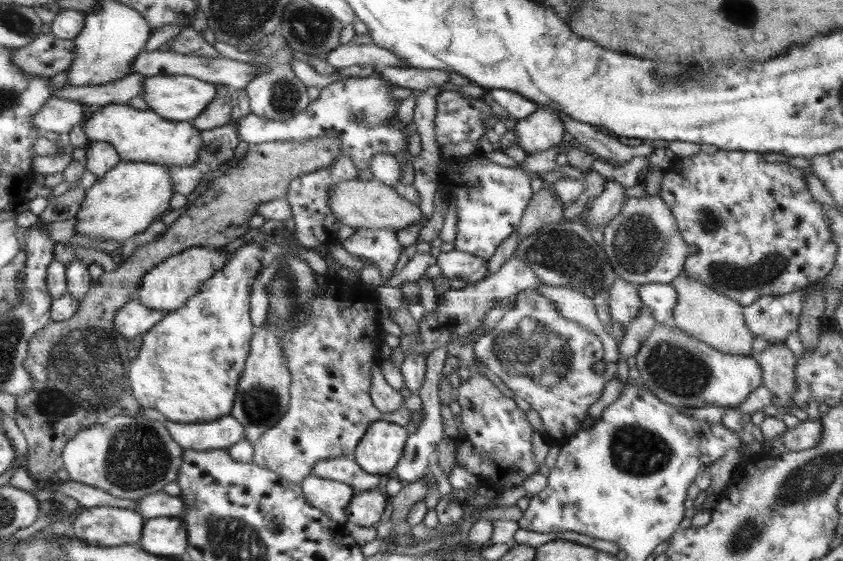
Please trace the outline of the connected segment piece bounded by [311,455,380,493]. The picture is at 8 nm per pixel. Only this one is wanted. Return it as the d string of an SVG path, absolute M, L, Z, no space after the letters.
M351 455L320 459L312 465L311 471L313 476L349 484L355 493L376 489L380 483L378 475L362 470Z

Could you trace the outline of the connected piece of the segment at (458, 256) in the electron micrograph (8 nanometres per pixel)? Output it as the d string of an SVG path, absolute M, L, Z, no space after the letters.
M452 250L437 252L434 255L435 263L440 266L441 276L462 279L474 285L488 276L488 262L467 252Z

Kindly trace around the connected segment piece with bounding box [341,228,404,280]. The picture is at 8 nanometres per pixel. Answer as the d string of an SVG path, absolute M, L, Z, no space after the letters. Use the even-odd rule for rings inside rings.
M358 228L341 244L354 257L373 261L384 280L394 276L393 270L404 249L398 242L397 231L390 228Z

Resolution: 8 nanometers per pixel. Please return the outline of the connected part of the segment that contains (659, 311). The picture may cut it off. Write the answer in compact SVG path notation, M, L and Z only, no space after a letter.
M669 284L638 285L641 304L648 307L652 316L662 324L673 315L673 308L678 300L674 287Z

